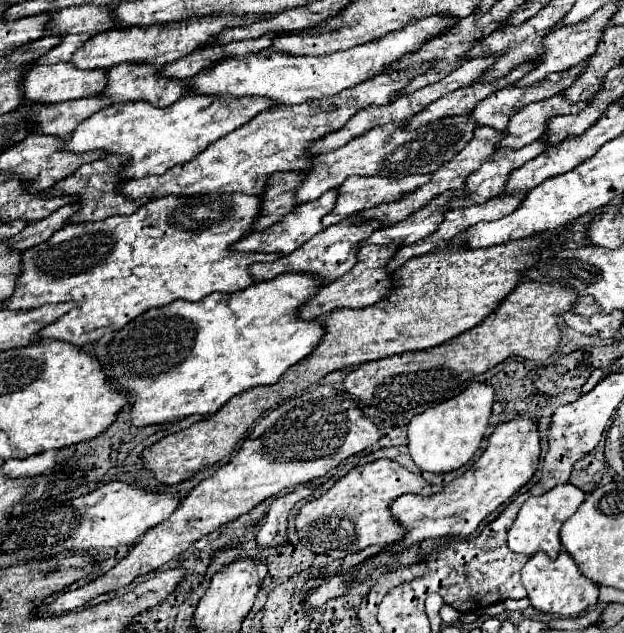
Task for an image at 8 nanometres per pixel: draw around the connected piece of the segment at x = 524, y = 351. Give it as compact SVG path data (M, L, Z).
M524 280L482 324L460 334L458 338L422 352L396 354L378 362L362 364L358 370L346 376L346 392L358 396L366 406L376 404L374 408L384 412L424 412L442 400L458 396L464 388L468 388L474 376L488 372L506 358L520 356L536 362L548 360L562 338L558 316L570 312L576 300L576 292L562 284Z

